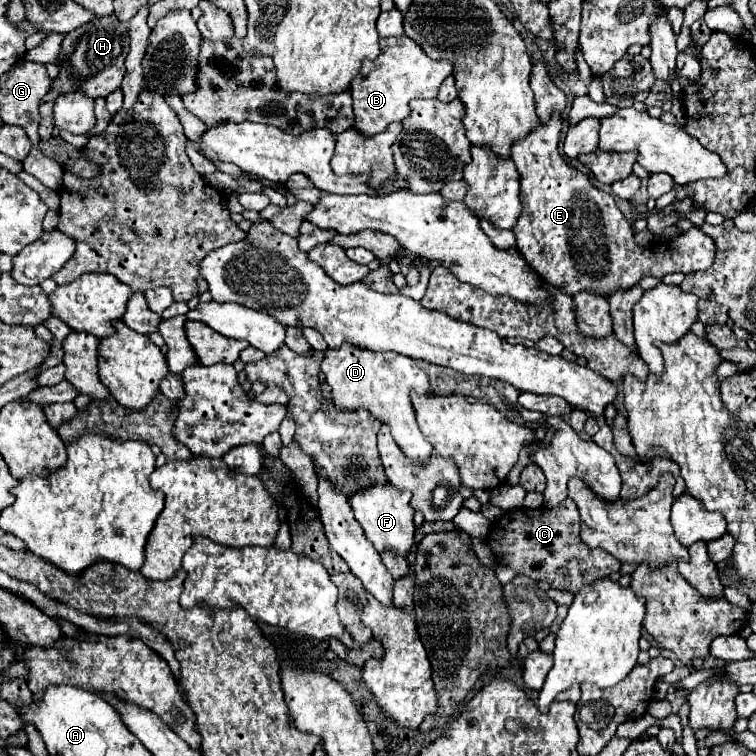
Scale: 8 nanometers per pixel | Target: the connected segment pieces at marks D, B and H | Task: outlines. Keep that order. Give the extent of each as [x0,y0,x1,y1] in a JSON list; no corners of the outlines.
[[322,343,434,463],[350,35,452,137],[50,17,128,99]]

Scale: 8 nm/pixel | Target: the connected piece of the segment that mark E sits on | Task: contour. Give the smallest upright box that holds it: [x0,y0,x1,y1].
[510,115,716,297]

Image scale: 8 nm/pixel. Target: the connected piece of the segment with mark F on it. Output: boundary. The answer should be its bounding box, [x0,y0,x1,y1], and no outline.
[350,485,414,557]

